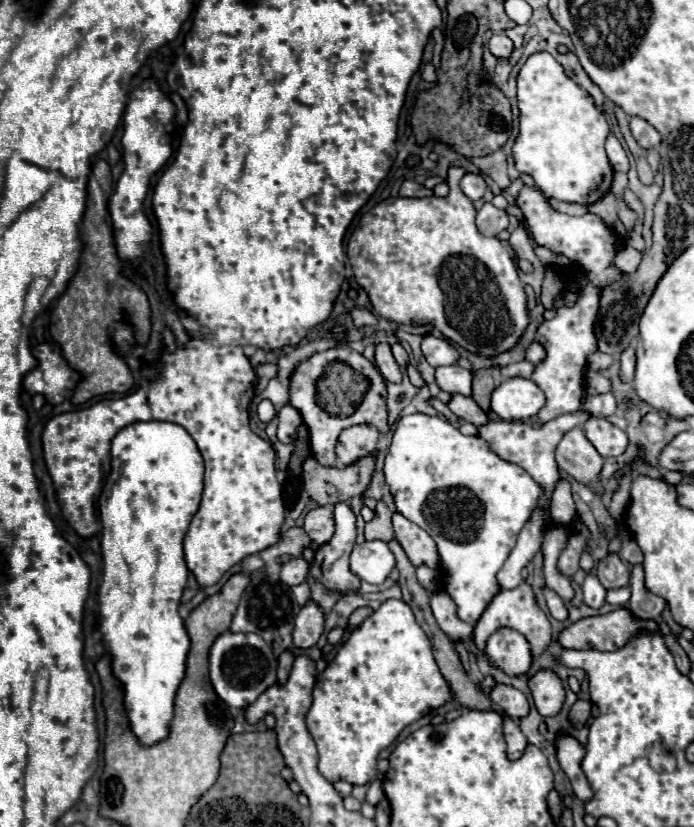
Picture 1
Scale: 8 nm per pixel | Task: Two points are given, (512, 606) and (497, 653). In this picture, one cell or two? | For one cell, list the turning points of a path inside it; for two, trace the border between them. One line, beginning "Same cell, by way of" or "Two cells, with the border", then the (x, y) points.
Two cells, with the border (485, 654), (485, 644), (487, 644), (489, 636), (492, 636), (493, 632), (504, 627), (519, 631), (528, 640), (529, 644)

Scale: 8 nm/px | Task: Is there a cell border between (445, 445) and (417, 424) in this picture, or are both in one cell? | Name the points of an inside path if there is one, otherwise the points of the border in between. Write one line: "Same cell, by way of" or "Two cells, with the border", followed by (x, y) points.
Same cell, by way of (431, 435)

